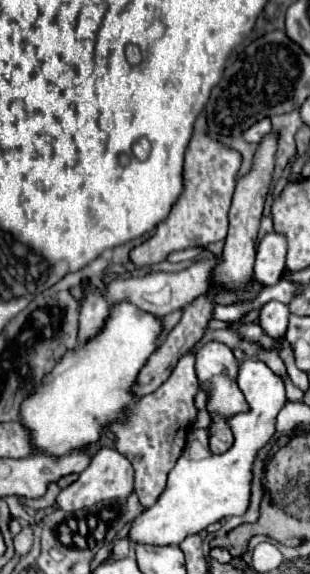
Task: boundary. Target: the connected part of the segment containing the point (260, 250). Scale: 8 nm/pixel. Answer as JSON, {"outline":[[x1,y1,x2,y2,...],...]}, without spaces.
{"outline":[[275,231,267,233,257,245,255,279,263,285,279,283,285,271,285,253,287,253,287,239]]}

